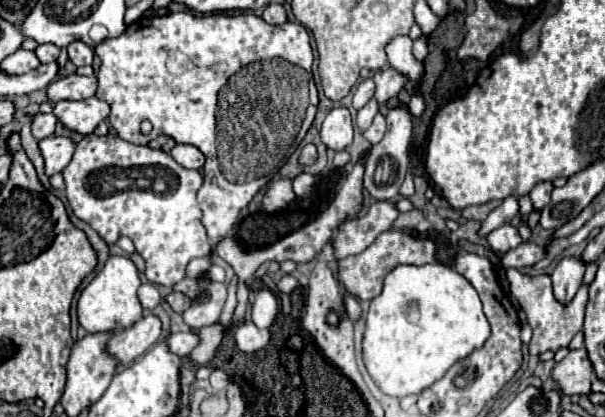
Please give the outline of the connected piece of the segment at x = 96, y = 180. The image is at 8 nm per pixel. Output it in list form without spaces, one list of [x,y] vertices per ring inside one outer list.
[[[86,135],[74,151],[72,161],[62,171],[66,181],[66,195],[74,209],[74,215],[94,227],[100,237],[104,237],[110,245],[116,243],[120,235],[128,235],[134,241],[136,251],[146,261],[146,277],[152,283],[174,287],[186,277],[186,265],[194,257],[204,257],[212,251],[212,245],[206,237],[206,229],[202,225],[202,211],[196,201],[196,191],[202,185],[200,171],[184,169],[178,165],[168,153],[140,147],[120,139],[118,135]]]

